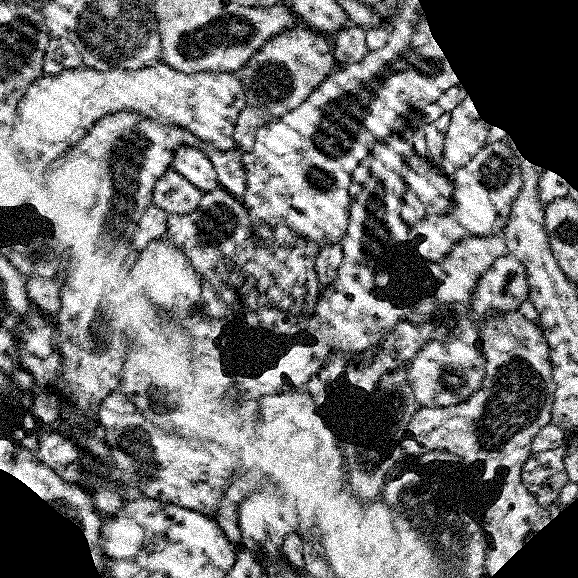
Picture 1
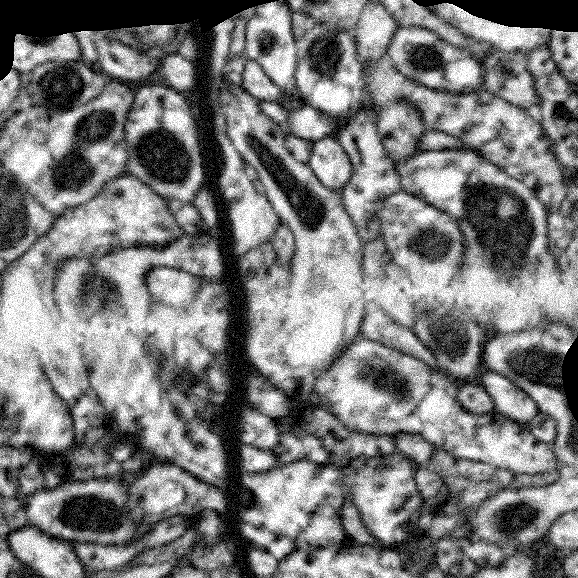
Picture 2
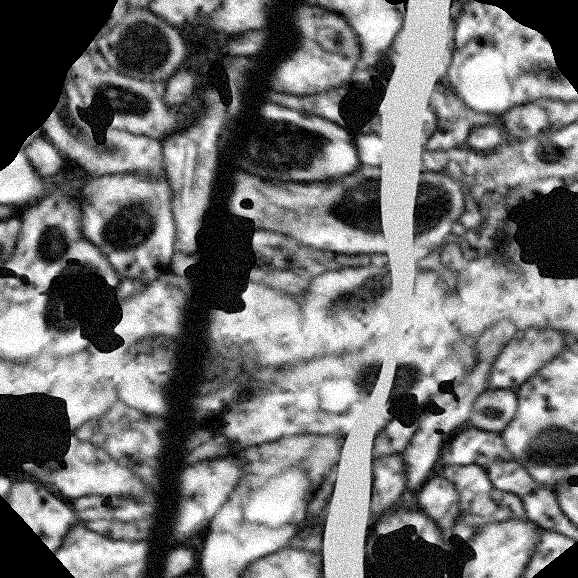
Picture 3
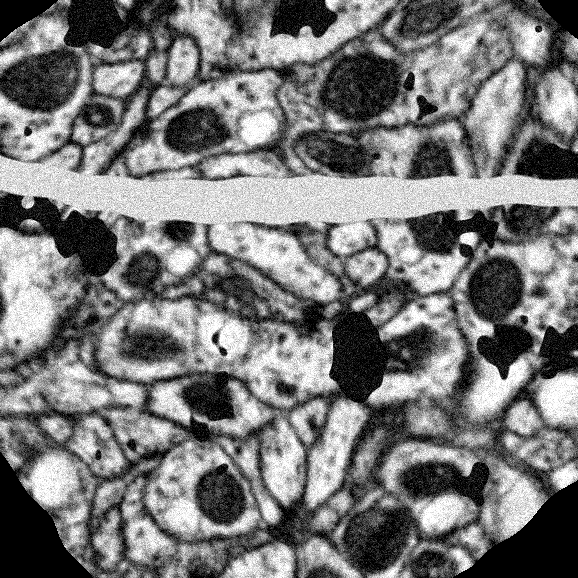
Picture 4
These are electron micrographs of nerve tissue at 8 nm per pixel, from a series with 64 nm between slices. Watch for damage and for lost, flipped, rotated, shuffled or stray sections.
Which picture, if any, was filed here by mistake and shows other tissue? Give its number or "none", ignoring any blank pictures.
none

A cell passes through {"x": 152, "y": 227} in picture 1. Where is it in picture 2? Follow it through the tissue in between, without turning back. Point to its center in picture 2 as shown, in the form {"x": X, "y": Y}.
{"x": 190, "y": 364}

